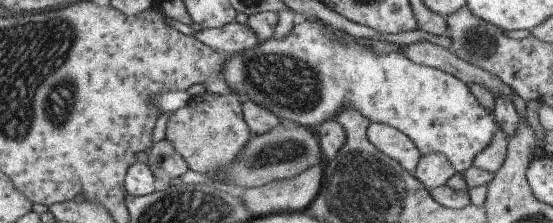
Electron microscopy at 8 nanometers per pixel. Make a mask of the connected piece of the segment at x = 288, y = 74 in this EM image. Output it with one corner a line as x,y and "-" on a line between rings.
313,18
295,20
289,35
261,42
254,49
227,59
223,75
233,87
233,94
240,95
242,99
253,99
273,111
283,122
293,122
312,130
327,119
336,119
343,107
359,109
359,113
363,113
371,124
391,125
406,134
422,155
443,153
460,173
474,166
479,153
485,151
495,139
495,131
501,132
501,125
495,121
493,111
488,112
481,107
471,89
455,75
414,63
397,51
381,55
362,40
340,34
329,24

